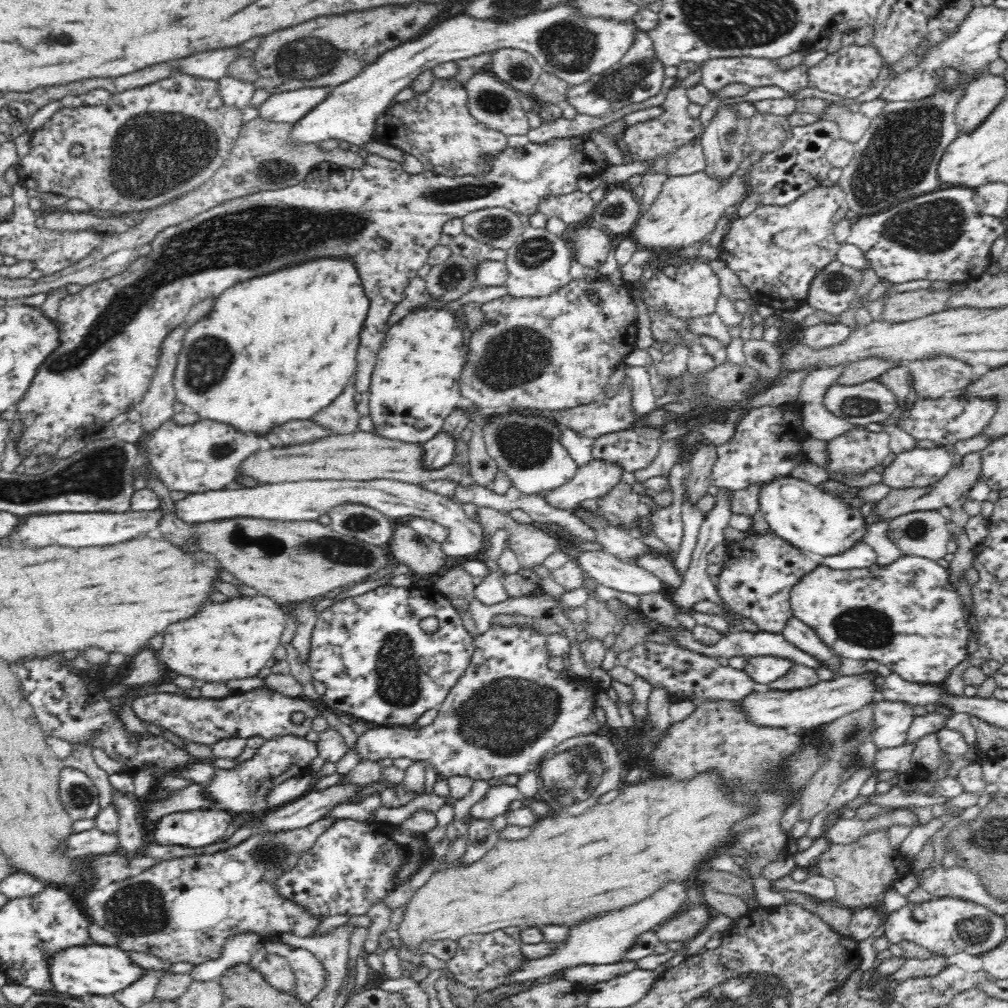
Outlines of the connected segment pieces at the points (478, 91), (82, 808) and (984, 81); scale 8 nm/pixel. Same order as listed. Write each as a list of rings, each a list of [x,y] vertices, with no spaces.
[[[476,73],[465,82],[465,87],[468,93],[468,110],[478,122],[486,124],[507,137],[528,134],[529,130],[532,129],[528,123],[526,110],[523,109],[520,100],[518,100],[517,90],[511,88],[504,81],[488,75],[488,73]]]
[[[62,767],[59,772],[58,797],[70,819],[95,819],[100,810],[99,792],[94,781],[73,767]]]
[[[986,74],[972,81],[955,108],[958,134],[973,133],[1002,102],[1006,88],[1002,76]]]

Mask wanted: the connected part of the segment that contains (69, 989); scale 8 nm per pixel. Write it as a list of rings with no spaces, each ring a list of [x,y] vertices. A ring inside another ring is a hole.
[[[112,944],[70,946],[62,954],[56,952],[54,956],[50,956],[48,962],[50,962],[48,977],[52,981],[52,988],[56,992],[74,998],[84,996],[84,994],[112,995],[130,986],[144,974],[144,969],[130,961],[129,953]]]

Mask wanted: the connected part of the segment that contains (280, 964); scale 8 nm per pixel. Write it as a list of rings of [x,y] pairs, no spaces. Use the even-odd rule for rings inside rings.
[[[268,953],[256,969],[274,988],[288,993],[294,991],[297,978],[282,955]]]

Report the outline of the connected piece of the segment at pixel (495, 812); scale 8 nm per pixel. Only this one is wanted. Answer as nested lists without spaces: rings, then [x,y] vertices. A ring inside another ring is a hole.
[[[490,785],[484,797],[471,807],[468,817],[490,821],[510,810],[510,804],[514,800],[525,799],[516,785]]]

